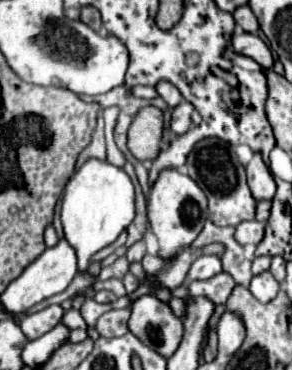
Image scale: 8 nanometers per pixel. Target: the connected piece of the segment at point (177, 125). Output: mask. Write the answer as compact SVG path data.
M181 101L175 109L173 109L173 117L171 117L171 129L181 135L191 127L191 113L193 113L193 105L189 101Z

